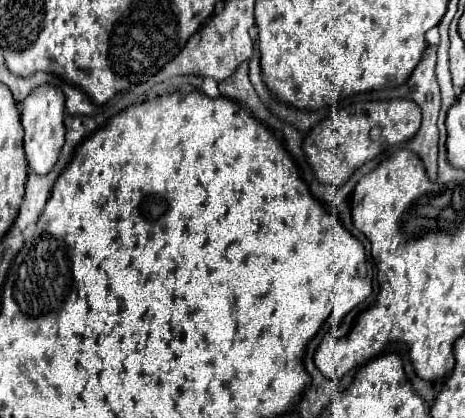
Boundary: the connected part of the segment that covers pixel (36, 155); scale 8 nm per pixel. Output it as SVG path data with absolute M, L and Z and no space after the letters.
M43 84L27 96L25 108L21 112L21 124L25 130L25 156L29 168L39 176L49 174L59 158L61 146L65 142L63 118L65 118L65 96L59 88Z

